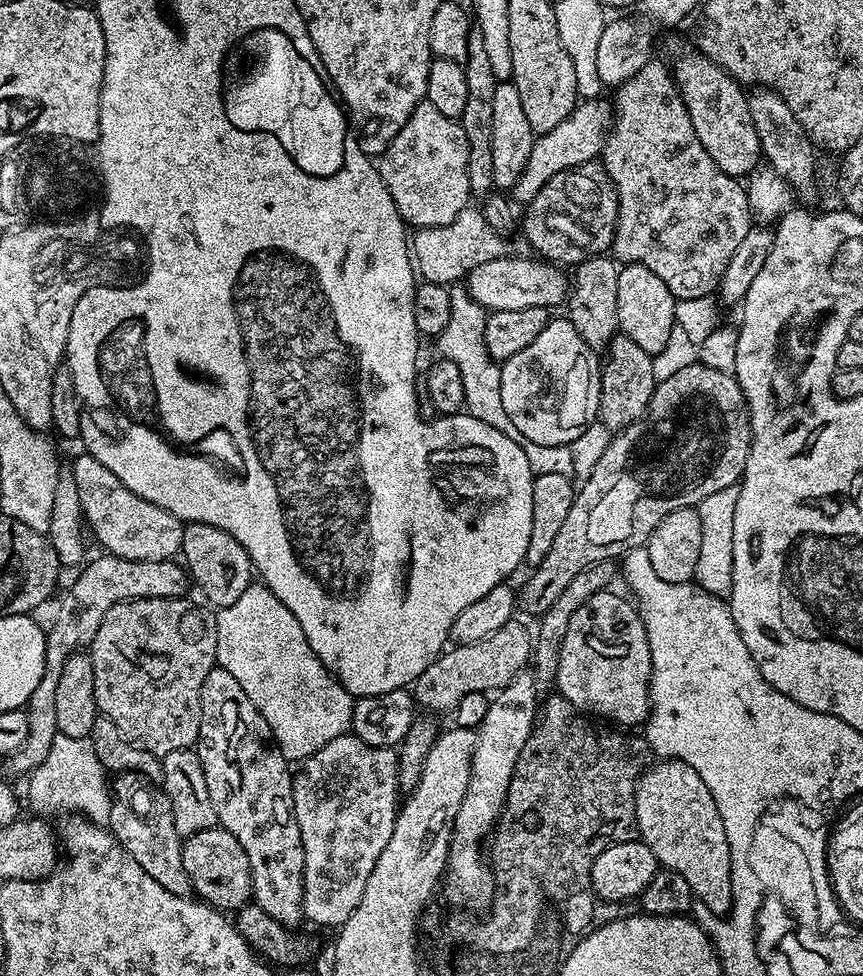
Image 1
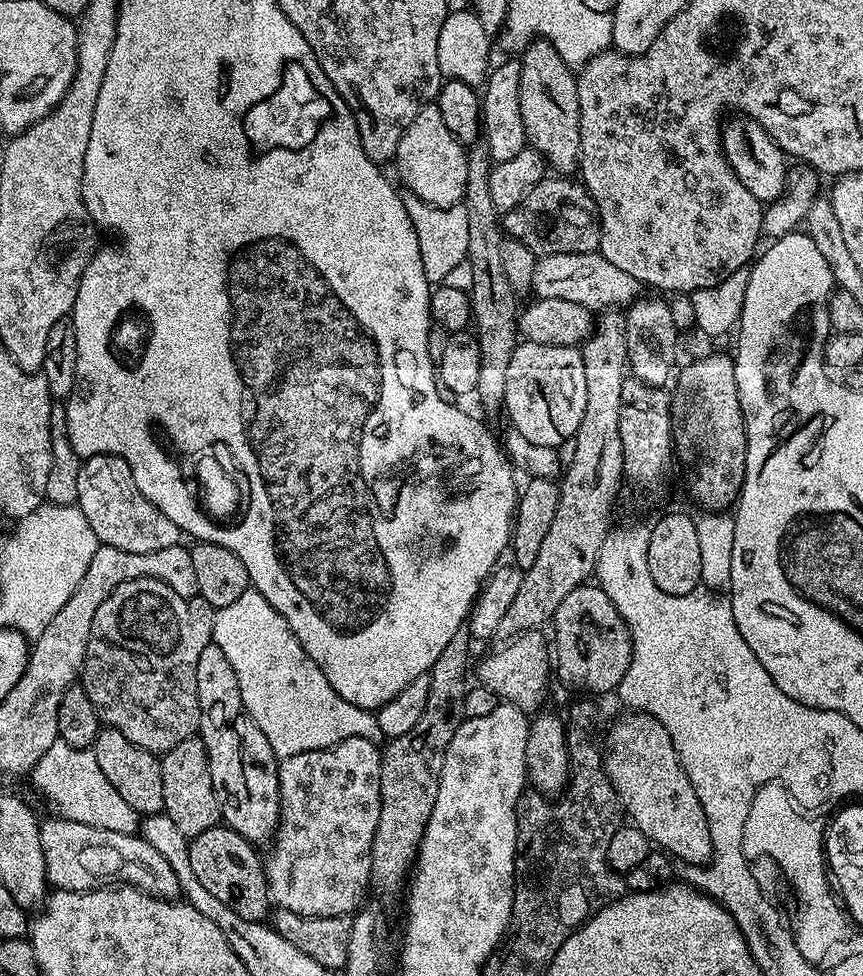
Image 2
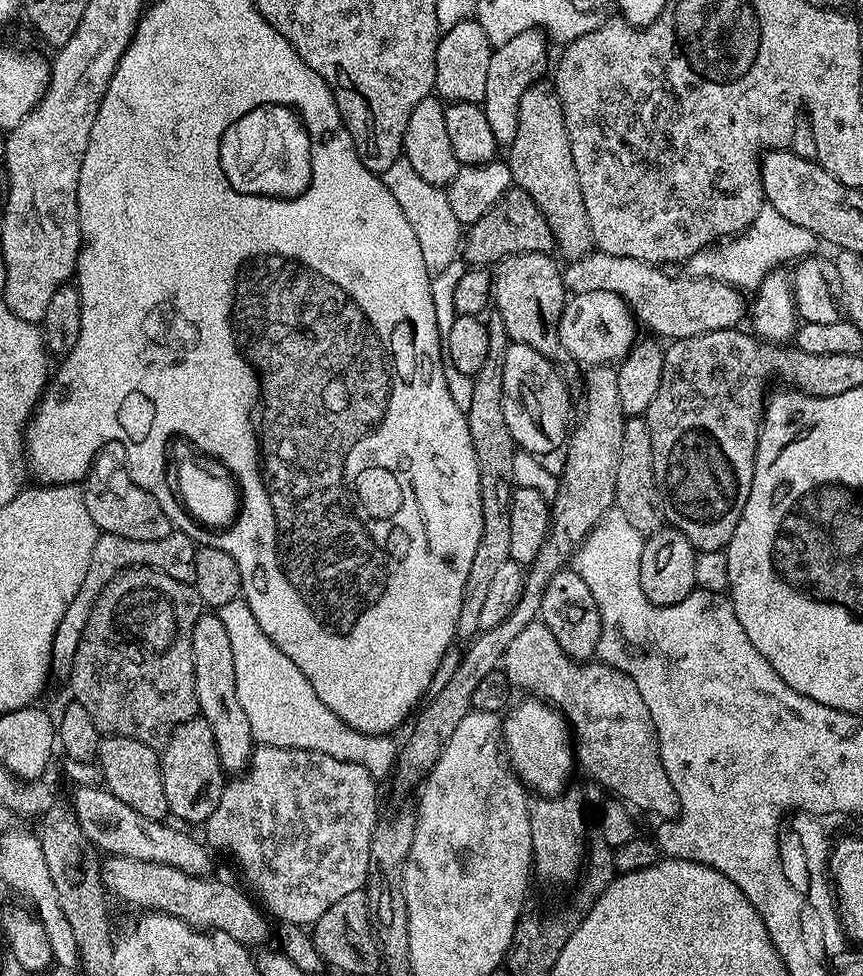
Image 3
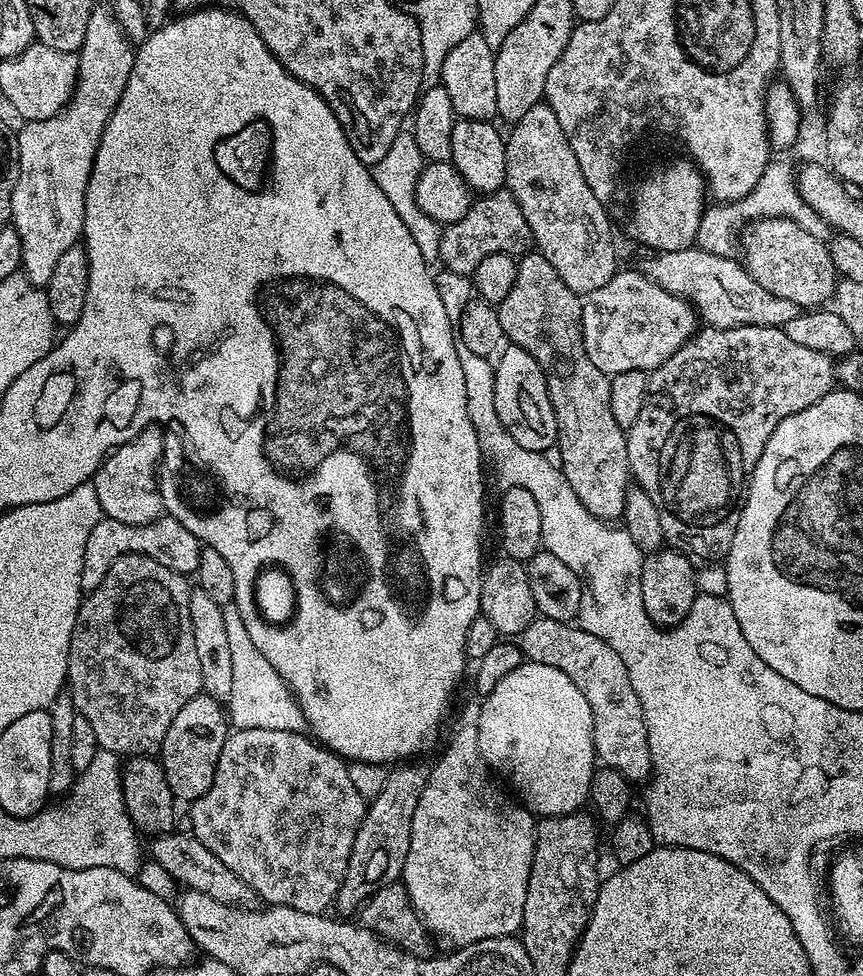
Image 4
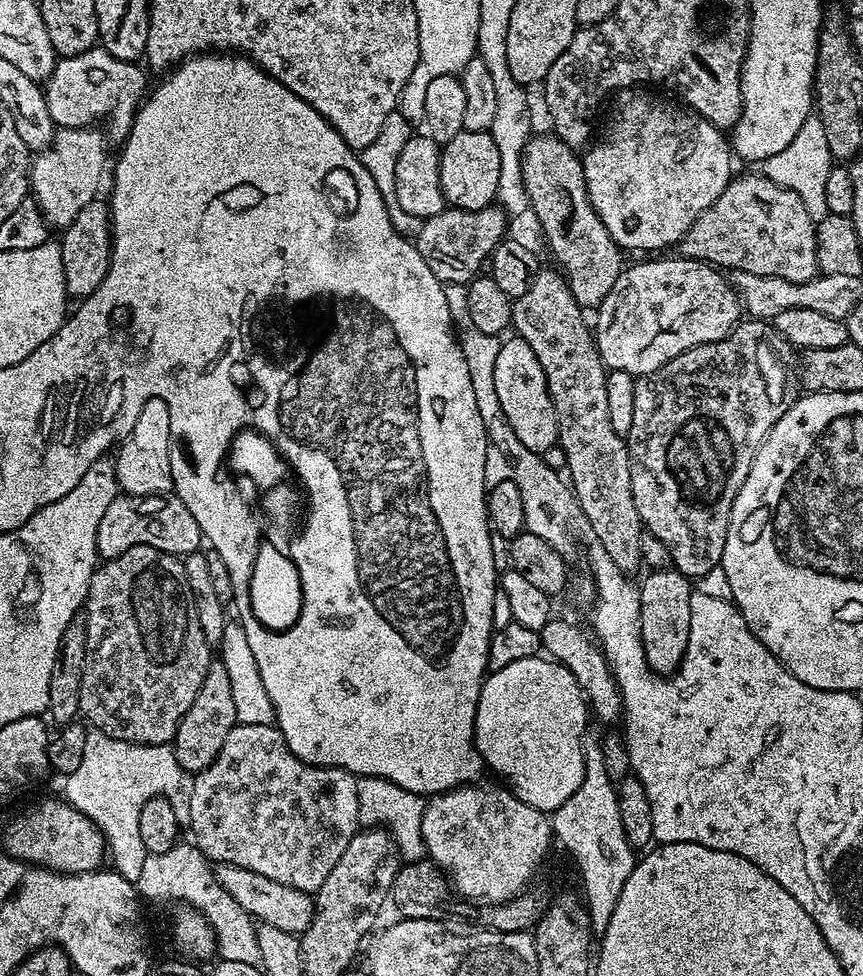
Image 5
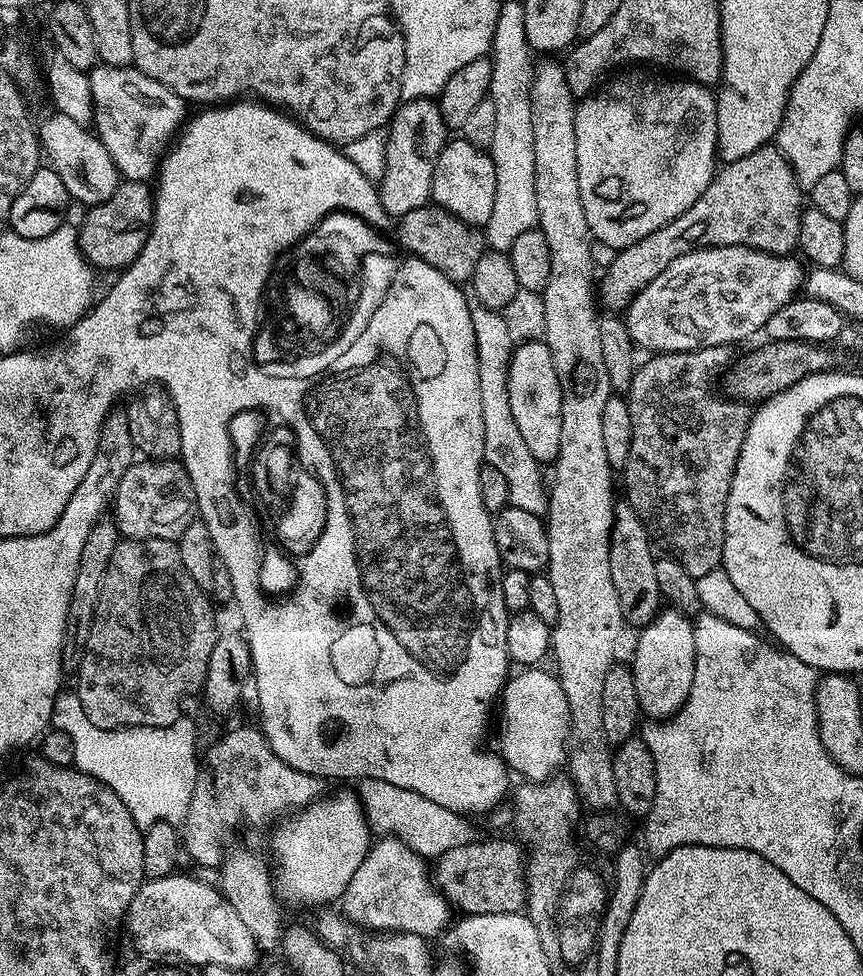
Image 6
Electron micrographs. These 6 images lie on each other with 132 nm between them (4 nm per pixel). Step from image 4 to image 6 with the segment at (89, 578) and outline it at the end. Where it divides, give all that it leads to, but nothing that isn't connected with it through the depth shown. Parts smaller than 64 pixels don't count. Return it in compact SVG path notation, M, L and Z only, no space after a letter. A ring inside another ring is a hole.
M144 458L134 462L122 474L116 487L116 494L110 501L110 512L113 512L114 523L121 537L130 540L159 540L179 541L182 530L190 526L190 522L197 515L196 495L190 486L190 478L186 474L183 464L176 458Z

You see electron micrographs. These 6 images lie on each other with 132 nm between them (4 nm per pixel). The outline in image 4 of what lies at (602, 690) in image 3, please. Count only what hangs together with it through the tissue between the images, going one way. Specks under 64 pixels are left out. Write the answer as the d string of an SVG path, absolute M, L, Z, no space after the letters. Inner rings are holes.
M540 616L518 637L521 652L529 661L548 663L562 670L570 681L582 690L593 710L593 746L595 759L603 767L618 770L629 782L647 781L652 776L650 742L646 734L646 722L642 714L642 702L630 686L630 674L622 666L622 658L585 628L572 622L551 620Z

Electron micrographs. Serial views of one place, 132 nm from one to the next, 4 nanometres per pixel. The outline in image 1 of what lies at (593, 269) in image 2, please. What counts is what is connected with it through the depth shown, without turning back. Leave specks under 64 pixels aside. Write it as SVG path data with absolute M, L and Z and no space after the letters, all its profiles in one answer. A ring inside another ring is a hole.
M505 254L490 262L482 262L466 277L468 292L486 310L530 310L531 308L555 309L555 304L563 305L570 291L570 280L563 276L561 269L540 258L527 260L524 256Z

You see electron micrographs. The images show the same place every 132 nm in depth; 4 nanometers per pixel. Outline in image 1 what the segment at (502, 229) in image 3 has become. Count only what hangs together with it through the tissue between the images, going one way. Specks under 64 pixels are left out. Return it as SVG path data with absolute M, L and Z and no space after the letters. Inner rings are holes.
M571 168L562 174L554 174L538 194L534 194L532 201L523 209L522 234L528 239L528 244L533 248L537 257L551 262L557 266L575 266L592 256L605 255L611 249L616 233L620 199L612 181L603 175L591 176L588 170Z

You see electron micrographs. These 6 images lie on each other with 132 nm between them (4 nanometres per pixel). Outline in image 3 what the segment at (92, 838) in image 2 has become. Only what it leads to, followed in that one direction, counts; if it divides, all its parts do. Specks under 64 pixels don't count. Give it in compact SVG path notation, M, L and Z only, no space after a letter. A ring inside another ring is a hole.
M109 855L100 865L100 881L104 884L105 893L140 908L136 910L165 912L192 928L230 934L230 938L245 946L260 944L270 936L267 922L256 910L257 905L254 902L252 905L244 894L243 887L235 888L224 880L212 879L211 875L191 876L182 870L174 870L174 866L142 862L125 856Z

